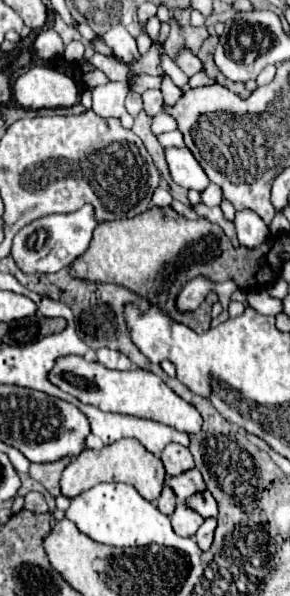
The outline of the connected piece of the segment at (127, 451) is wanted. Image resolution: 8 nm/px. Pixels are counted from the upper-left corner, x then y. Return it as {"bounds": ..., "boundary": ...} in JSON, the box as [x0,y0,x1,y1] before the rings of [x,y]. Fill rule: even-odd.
{"bounds":[60,439,166,501],"boundary":[[[120,439],[120,443],[106,445],[100,451],[84,449],[76,459],[72,459],[72,463],[62,473],[60,491],[62,491],[64,497],[72,499],[72,497],[92,489],[98,483],[120,481],[120,483],[128,483],[128,485],[136,487],[136,491],[146,501],[156,501],[160,497],[162,487],[164,487],[164,477],[166,477],[164,465],[162,465],[162,461],[156,455],[146,451],[146,447],[136,443],[136,439]]]}

